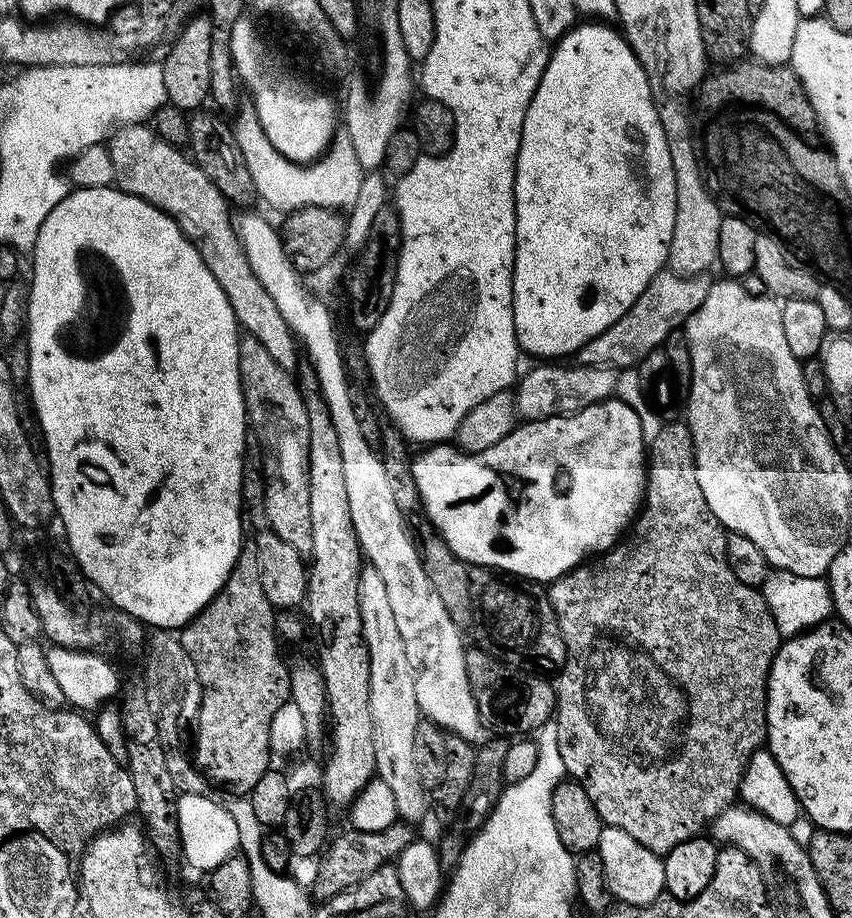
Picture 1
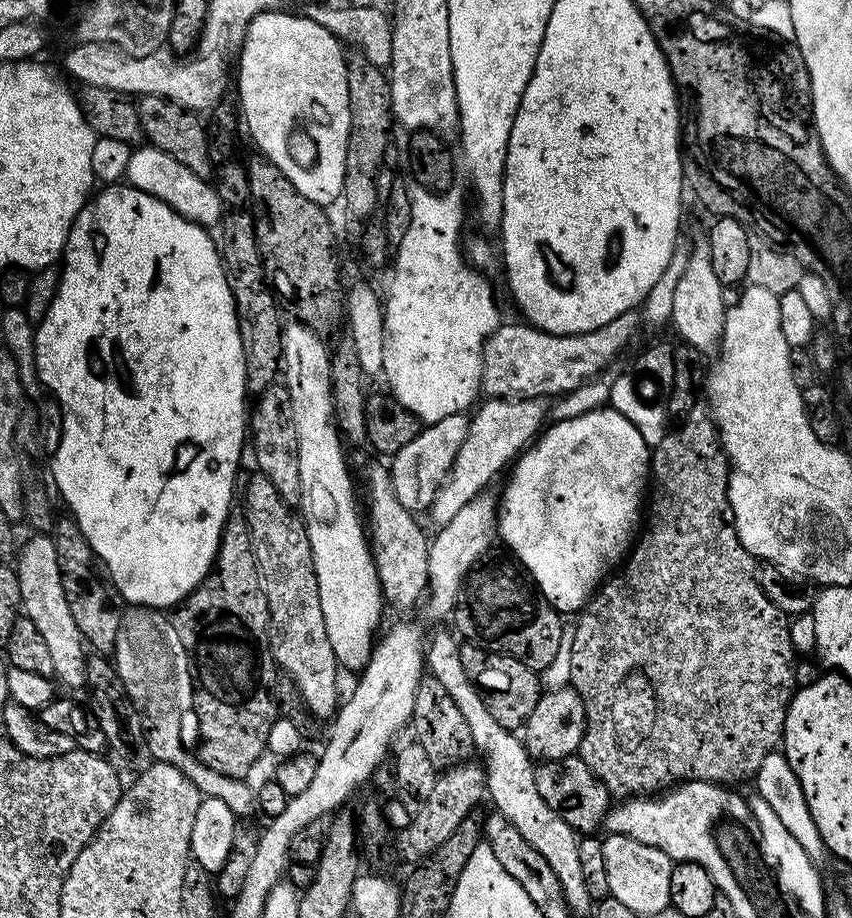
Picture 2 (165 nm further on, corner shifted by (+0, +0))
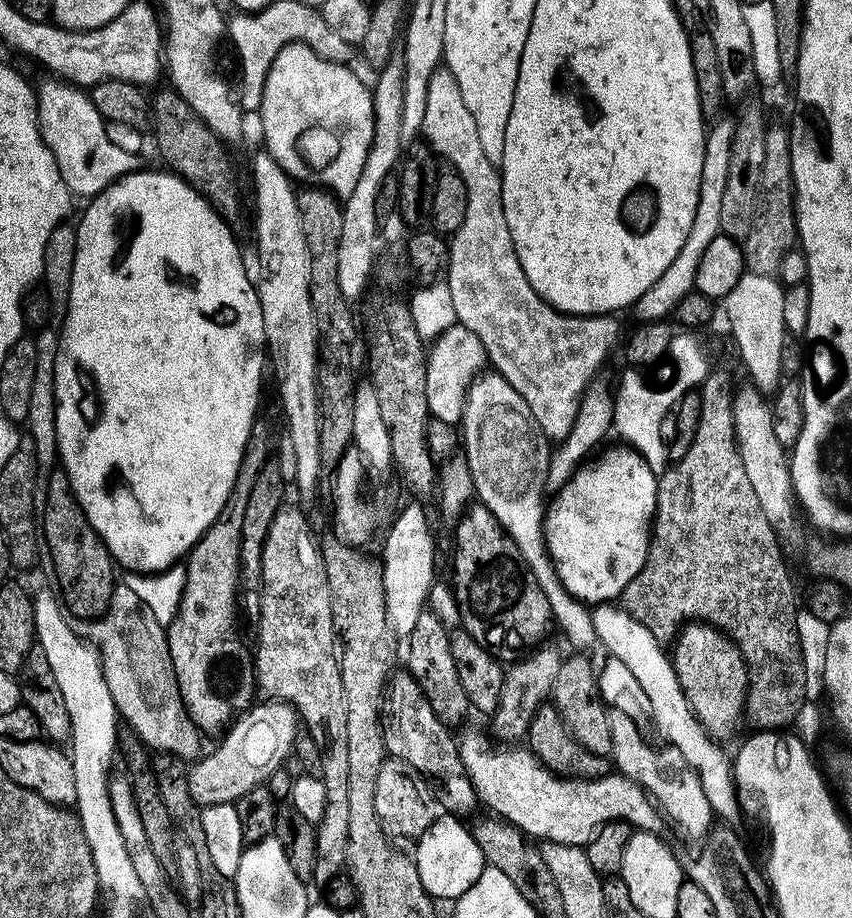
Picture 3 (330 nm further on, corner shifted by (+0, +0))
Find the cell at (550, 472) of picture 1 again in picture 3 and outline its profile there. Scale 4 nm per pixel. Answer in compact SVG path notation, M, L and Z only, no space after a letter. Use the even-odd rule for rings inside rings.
M620 447L624 448L608 448L593 464L577 467L546 508L544 542L548 545L548 555L552 557L562 586L566 586L574 599L582 600L588 606L607 604L623 597L626 586L634 582L638 570L642 570L646 562L656 518L657 472L650 470L646 458L642 458L635 448Z

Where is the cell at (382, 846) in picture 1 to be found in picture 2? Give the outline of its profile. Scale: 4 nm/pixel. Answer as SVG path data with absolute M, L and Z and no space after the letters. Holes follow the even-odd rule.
M469 762L467 764L458 764L454 768L441 771L434 782L434 790L430 790L430 794L419 805L418 811L411 817L409 825L397 831L394 836L394 844L396 840L396 852L404 860L416 860L412 862L423 862L432 855L434 850L438 850L438 846L442 846L442 842L446 842L446 838L450 838L454 834L454 830L458 830L458 826L466 819L467 816L473 815L476 803L480 799L485 799L487 788L487 774L483 763Z

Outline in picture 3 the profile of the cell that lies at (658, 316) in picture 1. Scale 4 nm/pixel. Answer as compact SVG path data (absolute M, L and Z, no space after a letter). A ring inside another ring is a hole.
M458 322L431 341L426 356L426 402L429 413L442 422L459 425L464 415L468 387L480 375L485 364L484 347L478 340L478 334L470 334L470 330Z

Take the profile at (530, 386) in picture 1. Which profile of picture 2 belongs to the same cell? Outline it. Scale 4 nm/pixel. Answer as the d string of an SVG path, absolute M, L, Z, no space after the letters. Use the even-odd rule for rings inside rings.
M488 398L485 401L484 405L481 403L471 413L466 442L462 442L462 450L458 450L458 458L454 458L454 466L449 470L444 485L432 498L430 517L432 516L433 525L450 522L450 518L454 518L454 514L458 514L466 502L481 495L487 489L484 487L500 471L503 473L545 427L546 404L543 399Z

